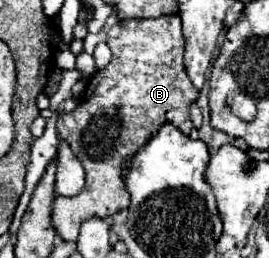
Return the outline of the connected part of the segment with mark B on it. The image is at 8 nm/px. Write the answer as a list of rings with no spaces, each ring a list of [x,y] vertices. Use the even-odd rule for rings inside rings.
[[[179,16],[117,22],[107,32],[107,44],[113,52],[111,62],[87,80],[87,90],[77,108],[59,114],[57,120],[59,136],[81,160],[87,176],[85,188],[77,196],[56,196],[53,202],[53,226],[63,240],[73,242],[83,220],[91,216],[105,218],[129,206],[131,194],[123,174],[125,160],[135,156],[167,122],[189,134],[193,128],[189,106],[199,96],[183,64],[185,40]]]

